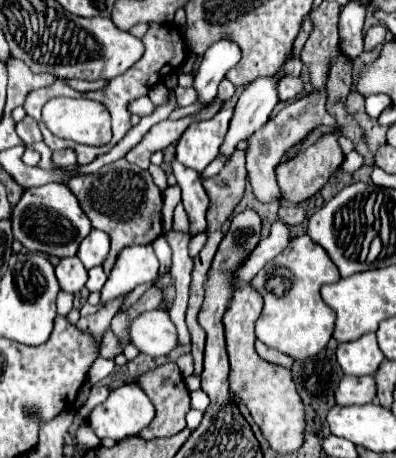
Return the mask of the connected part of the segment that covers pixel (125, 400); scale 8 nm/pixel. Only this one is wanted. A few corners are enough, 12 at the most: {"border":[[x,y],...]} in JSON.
{"border":[[137,384],[109,392],[87,424],[99,440],[137,436],[155,416]]}

